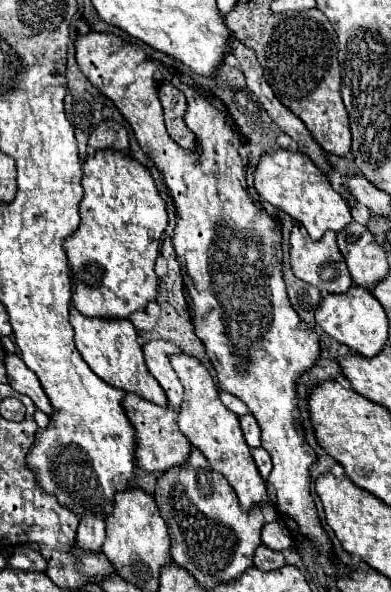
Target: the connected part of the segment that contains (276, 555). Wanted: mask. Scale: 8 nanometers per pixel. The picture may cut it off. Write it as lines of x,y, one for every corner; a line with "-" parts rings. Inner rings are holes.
264,544
258,546
258,550
254,554
254,566
258,570
276,570
276,568
280,568
284,564
286,564
286,560
284,560
284,556
280,552
274,552

